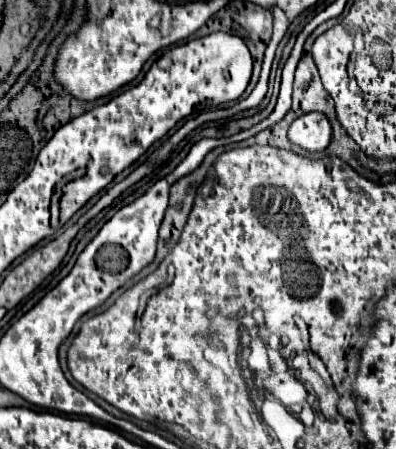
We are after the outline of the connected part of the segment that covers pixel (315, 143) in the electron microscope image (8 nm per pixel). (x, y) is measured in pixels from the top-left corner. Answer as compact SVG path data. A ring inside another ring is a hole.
M309 112L299 116L287 132L291 144L307 150L307 152L321 152L331 142L331 124L321 112Z

